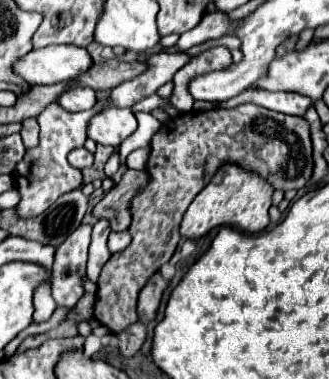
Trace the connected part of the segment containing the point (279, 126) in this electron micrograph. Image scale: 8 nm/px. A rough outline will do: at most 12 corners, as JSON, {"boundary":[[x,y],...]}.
{"boundary":[[255,103],[169,117],[95,319],[121,333],[225,163],[273,189],[313,173],[309,125]]}

